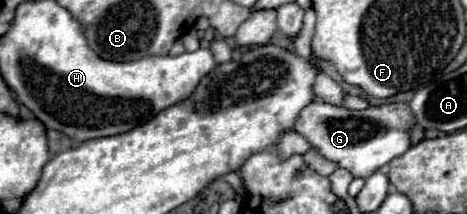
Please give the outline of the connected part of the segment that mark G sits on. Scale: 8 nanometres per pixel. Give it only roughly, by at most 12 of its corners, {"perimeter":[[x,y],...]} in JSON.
{"perimeter":[[311,101],[295,131],[365,179],[411,147],[403,103]]}

